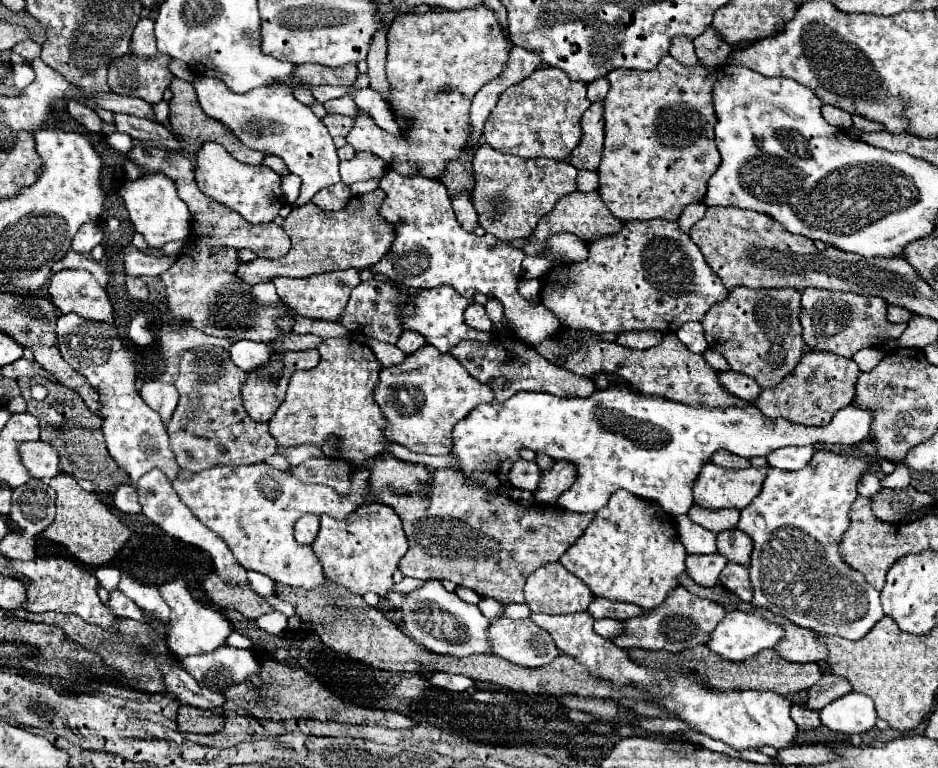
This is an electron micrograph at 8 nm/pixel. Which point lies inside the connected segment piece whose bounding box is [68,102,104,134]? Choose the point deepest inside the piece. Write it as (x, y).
(88, 118)

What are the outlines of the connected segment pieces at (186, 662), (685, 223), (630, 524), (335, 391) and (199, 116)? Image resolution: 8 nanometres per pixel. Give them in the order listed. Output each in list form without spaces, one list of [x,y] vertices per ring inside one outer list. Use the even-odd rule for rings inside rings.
[[[220,646],[210,654],[184,658],[182,666],[202,688],[212,692],[224,692],[226,688],[244,682],[248,676],[260,674],[260,664],[252,652],[232,646]]]
[[[696,202],[696,204],[690,204],[690,206],[686,206],[686,210],[682,212],[682,216],[678,218],[678,224],[680,224],[680,228],[684,230],[684,232],[690,232],[690,228],[704,216],[704,212],[706,212],[706,206],[704,206],[704,202]]]
[[[618,490],[610,496],[608,504],[598,510],[590,522],[590,526],[584,530],[584,534],[572,544],[562,556],[560,564],[570,570],[574,576],[578,576],[594,596],[598,598],[608,598],[612,602],[630,602],[640,608],[652,610],[660,606],[668,592],[680,586],[678,578],[684,572],[684,560],[686,560],[686,550],[682,542],[678,540],[676,532],[676,518],[666,514],[658,502],[640,498],[636,494],[630,494],[626,490]]]
[[[324,338],[316,350],[322,358],[320,366],[312,370],[296,370],[292,374],[286,398],[270,420],[270,432],[282,446],[306,442],[322,446],[328,434],[334,434],[342,438],[342,456],[354,466],[360,466],[364,458],[384,452],[384,444],[388,442],[382,434],[382,412],[372,398],[380,372],[378,360],[368,346],[350,338]]]
[[[172,78],[170,90],[172,90],[172,100],[170,100],[170,116],[168,116],[168,122],[170,122],[172,132],[174,132],[176,136],[180,136],[180,138],[186,140],[186,142],[196,142],[196,144],[218,142],[218,144],[222,144],[236,160],[246,162],[246,164],[262,164],[262,160],[266,158],[264,152],[252,150],[252,148],[244,146],[222,122],[218,122],[218,120],[210,118],[208,114],[204,114],[204,110],[202,110],[200,104],[198,104],[196,90],[194,90],[192,82],[186,82],[186,80],[180,80],[180,78]]]

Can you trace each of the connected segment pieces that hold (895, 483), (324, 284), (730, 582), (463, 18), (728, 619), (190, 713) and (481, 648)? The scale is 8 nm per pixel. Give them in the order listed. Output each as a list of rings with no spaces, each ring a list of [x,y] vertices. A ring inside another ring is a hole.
[[[898,466],[890,476],[882,478],[884,488],[906,488],[910,484],[910,470],[904,466]]]
[[[354,268],[348,270],[336,270],[336,272],[324,272],[324,274],[314,274],[310,278],[274,278],[276,292],[286,302],[288,308],[292,308],[296,314],[302,314],[304,318],[310,320],[328,320],[328,322],[338,322],[344,314],[344,308],[348,304],[350,292],[360,284],[360,274]]]
[[[728,562],[720,574],[720,586],[732,590],[740,600],[752,602],[752,588],[748,580],[748,570],[744,566]]]
[[[480,4],[462,12],[400,12],[388,34],[386,78],[390,84],[390,108],[400,134],[388,134],[376,126],[370,114],[358,114],[354,128],[346,136],[356,152],[370,150],[388,166],[412,164],[418,176],[442,182],[448,162],[460,158],[470,146],[470,106],[476,92],[502,72],[510,52],[510,42],[502,32],[494,12]]]
[[[732,610],[710,634],[708,648],[728,660],[750,658],[764,648],[774,648],[782,638],[782,628],[754,614]]]
[[[182,704],[178,708],[178,730],[180,732],[194,732],[194,734],[214,734],[220,732],[224,726],[224,716],[202,710],[196,706]]]
[[[426,580],[420,588],[406,592],[402,600],[402,614],[404,632],[430,652],[450,654],[458,658],[490,652],[490,644],[486,638],[486,626],[490,624],[490,620],[482,616],[478,606],[462,602],[454,592],[448,592],[438,580]]]

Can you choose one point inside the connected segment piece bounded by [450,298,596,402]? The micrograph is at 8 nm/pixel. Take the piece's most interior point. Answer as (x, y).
(506, 364)

